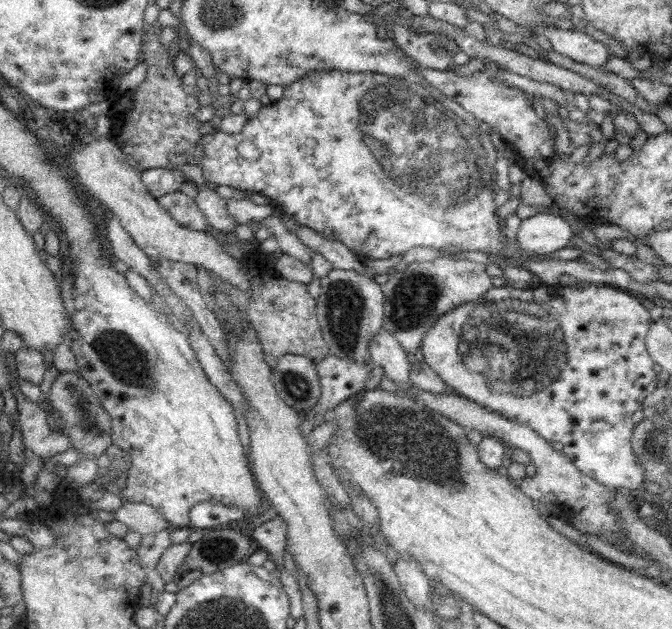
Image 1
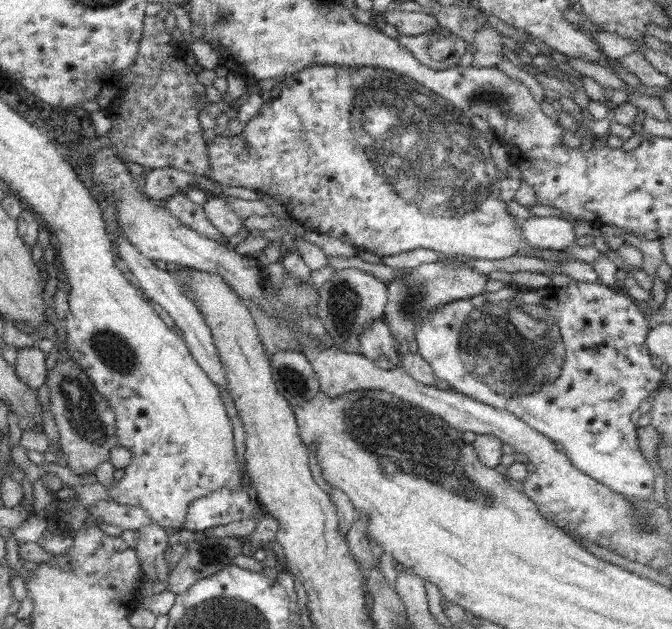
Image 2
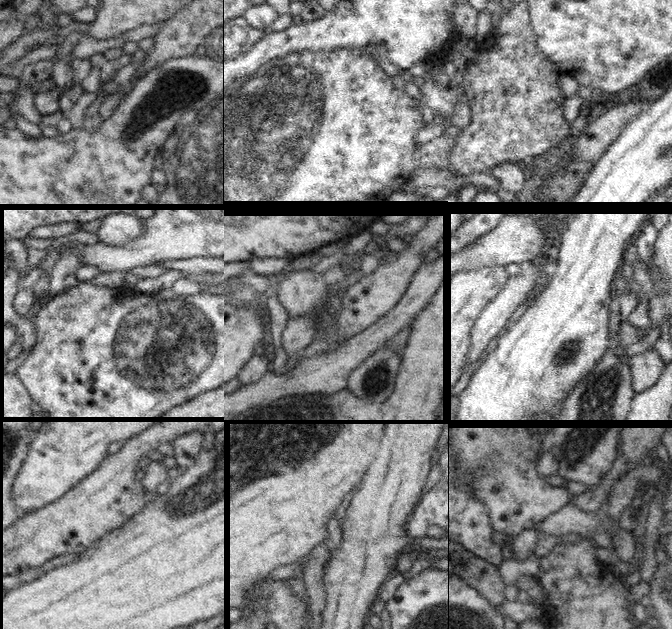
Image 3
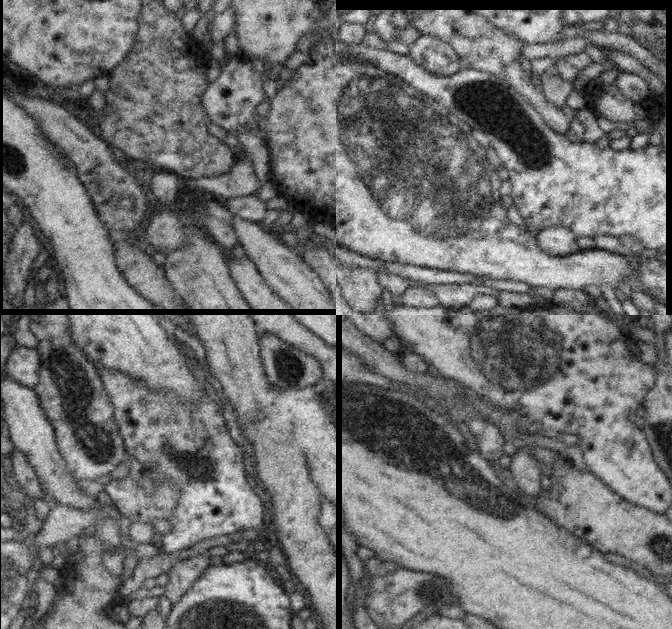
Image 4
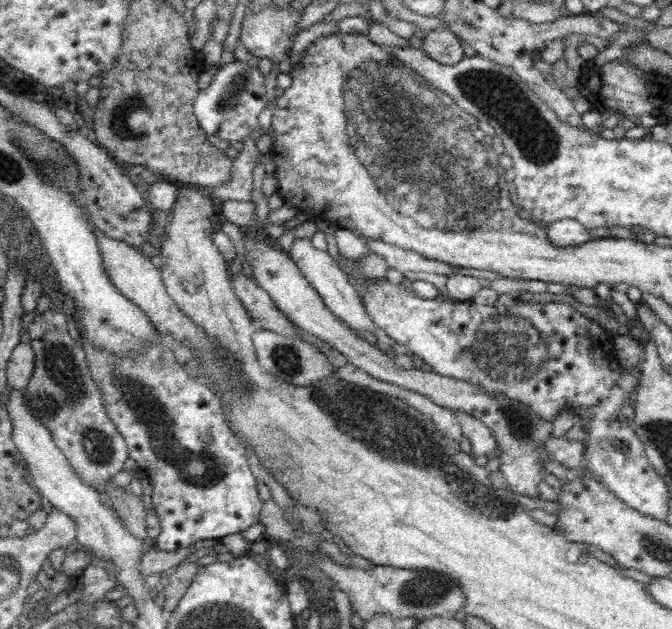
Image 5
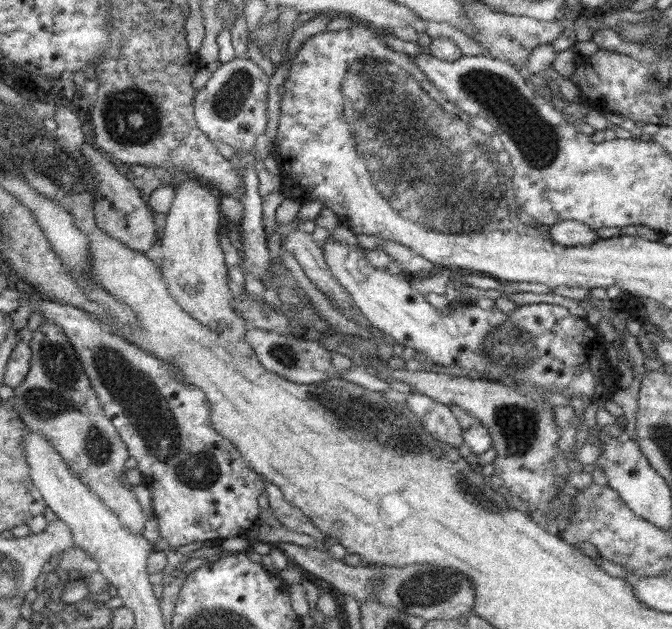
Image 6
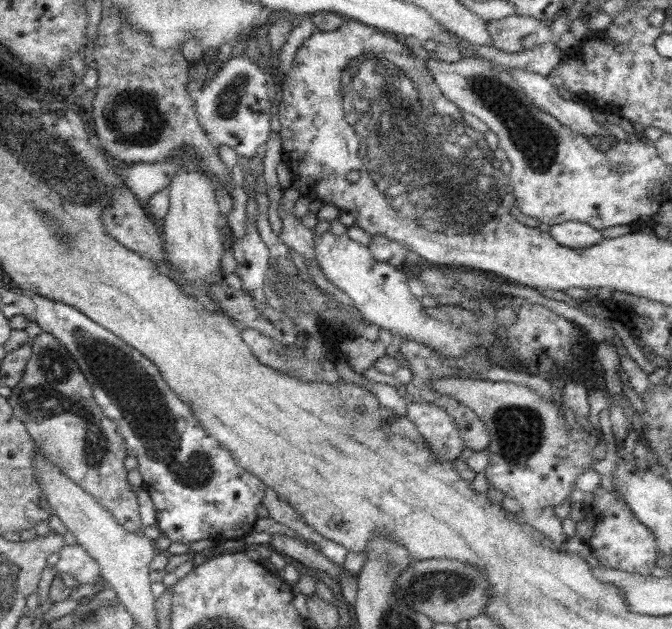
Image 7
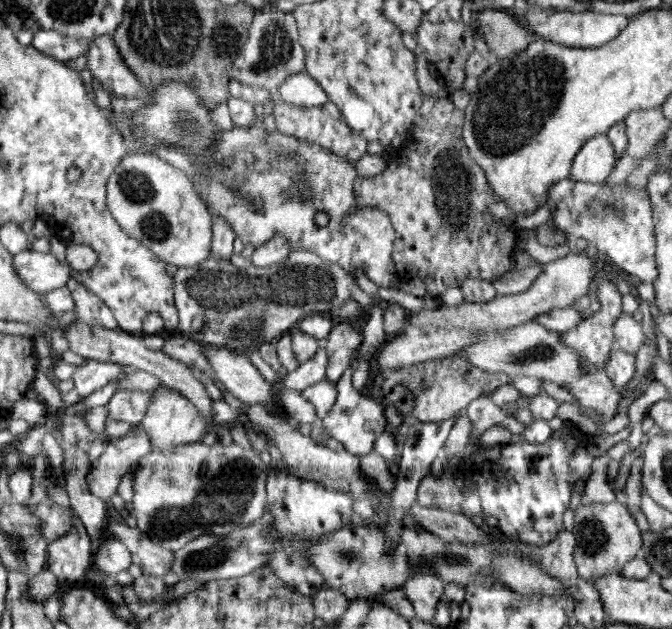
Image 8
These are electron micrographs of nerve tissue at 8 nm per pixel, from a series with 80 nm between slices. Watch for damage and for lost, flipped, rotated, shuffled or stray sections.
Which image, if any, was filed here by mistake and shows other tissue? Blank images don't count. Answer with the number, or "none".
8

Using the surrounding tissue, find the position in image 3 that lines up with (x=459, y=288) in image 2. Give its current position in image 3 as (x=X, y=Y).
(x=216, y=285)

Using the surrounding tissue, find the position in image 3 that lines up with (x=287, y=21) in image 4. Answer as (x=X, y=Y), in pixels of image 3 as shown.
(x=387, y=18)

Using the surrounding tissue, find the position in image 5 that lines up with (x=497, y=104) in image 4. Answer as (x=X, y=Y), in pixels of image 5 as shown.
(x=503, y=95)

